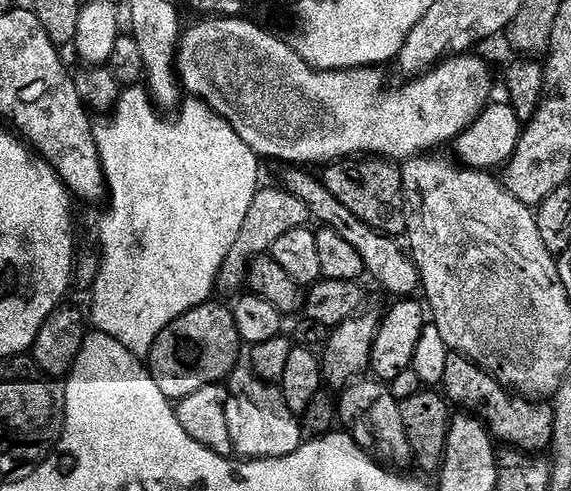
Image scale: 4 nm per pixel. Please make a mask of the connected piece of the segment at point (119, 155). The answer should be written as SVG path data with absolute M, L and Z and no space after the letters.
M144 85L133 86L130 88L122 89L121 99L117 101L117 105L112 107L109 119L105 123L96 127L95 133L97 135L97 147L101 152L101 162L105 168L105 181L107 183L107 203L109 202L109 211L101 218L101 250L105 253L105 259L101 262L101 279L93 286L93 314L91 310L91 322L98 326L100 333L104 337L115 341L122 342L125 345L126 350L130 350L134 356L145 356L148 355L149 350L155 344L155 340L159 336L159 332L163 332L163 328L167 328L171 323L179 316L183 316L191 308L196 306L202 306L203 303L210 301L214 297L213 290L218 285L218 278L221 274L221 269L224 266L224 261L227 260L228 253L231 252L232 245L235 244L235 240L239 237L240 229L243 228L243 222L247 219L247 214L251 209L252 201L255 200L255 196L259 189L259 183L257 181L261 178L261 166L262 163L259 161L258 154L253 151L250 146L244 140L238 136L236 131L233 130L233 125L226 121L221 115L217 114L216 111L209 106L209 103L200 100L189 100L180 107L179 113L181 115L178 118L164 118L162 111L159 109L157 103L151 97L148 89Z

